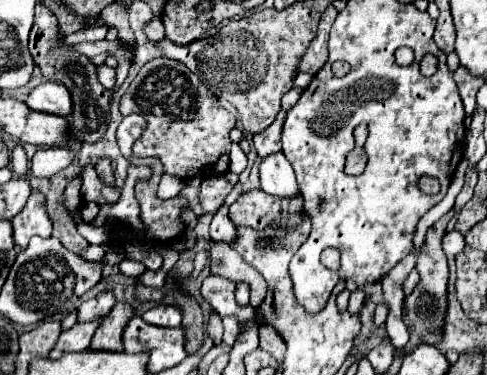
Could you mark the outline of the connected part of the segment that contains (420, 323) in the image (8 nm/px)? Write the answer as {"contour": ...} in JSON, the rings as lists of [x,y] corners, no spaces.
{"contour":[[[450,210],[426,232],[426,248],[422,250],[418,264],[416,264],[420,282],[414,288],[414,292],[410,296],[406,296],[404,314],[402,314],[402,320],[410,332],[410,340],[404,346],[404,354],[414,350],[418,344],[438,344],[444,338],[444,324],[446,324],[446,314],[448,314],[448,274],[450,274],[450,270],[448,270],[448,260],[442,252],[442,236],[446,234],[446,224],[450,222],[452,216],[454,216],[454,212]]]}

